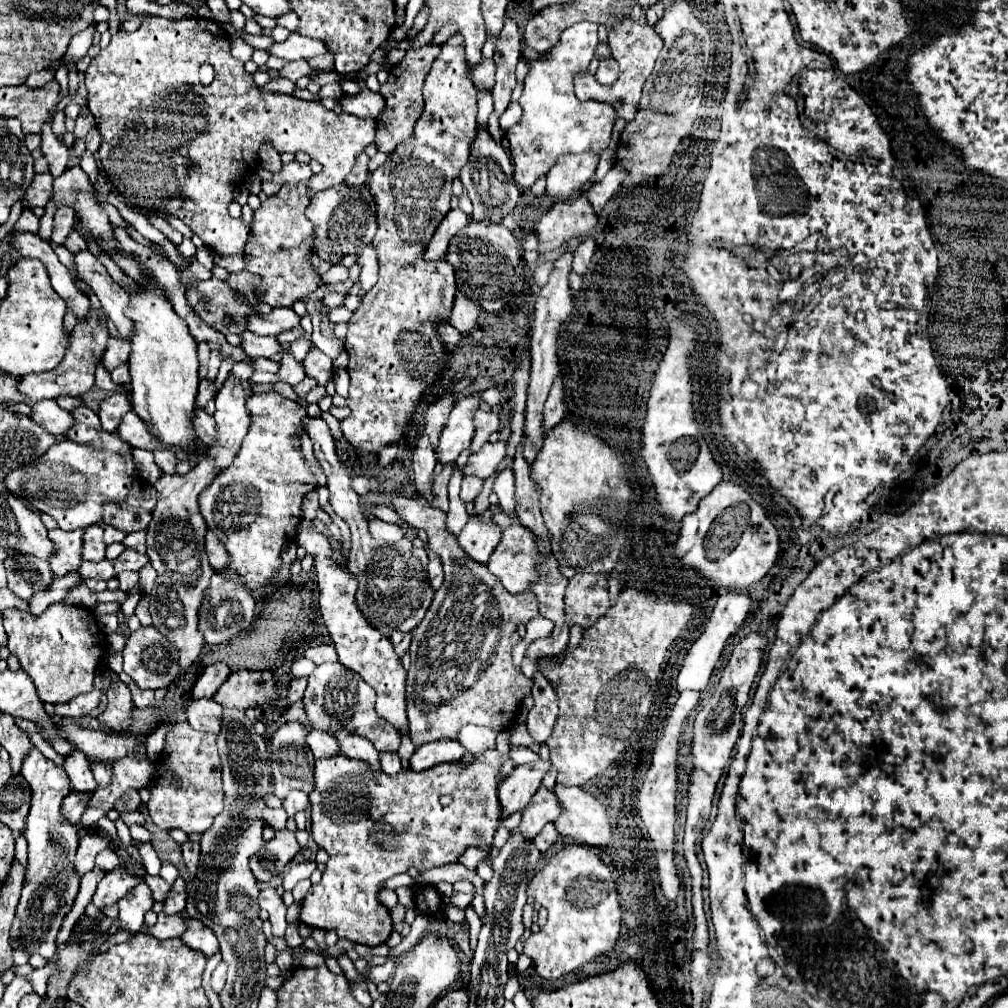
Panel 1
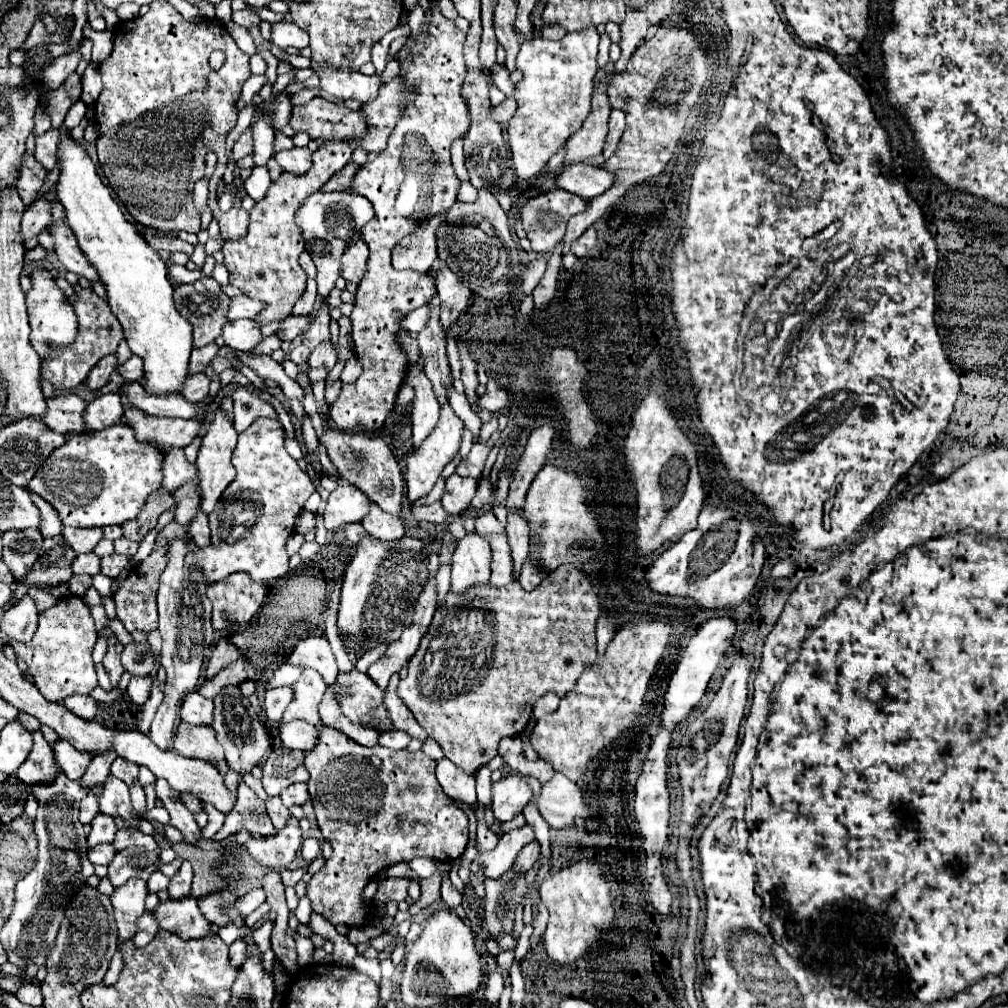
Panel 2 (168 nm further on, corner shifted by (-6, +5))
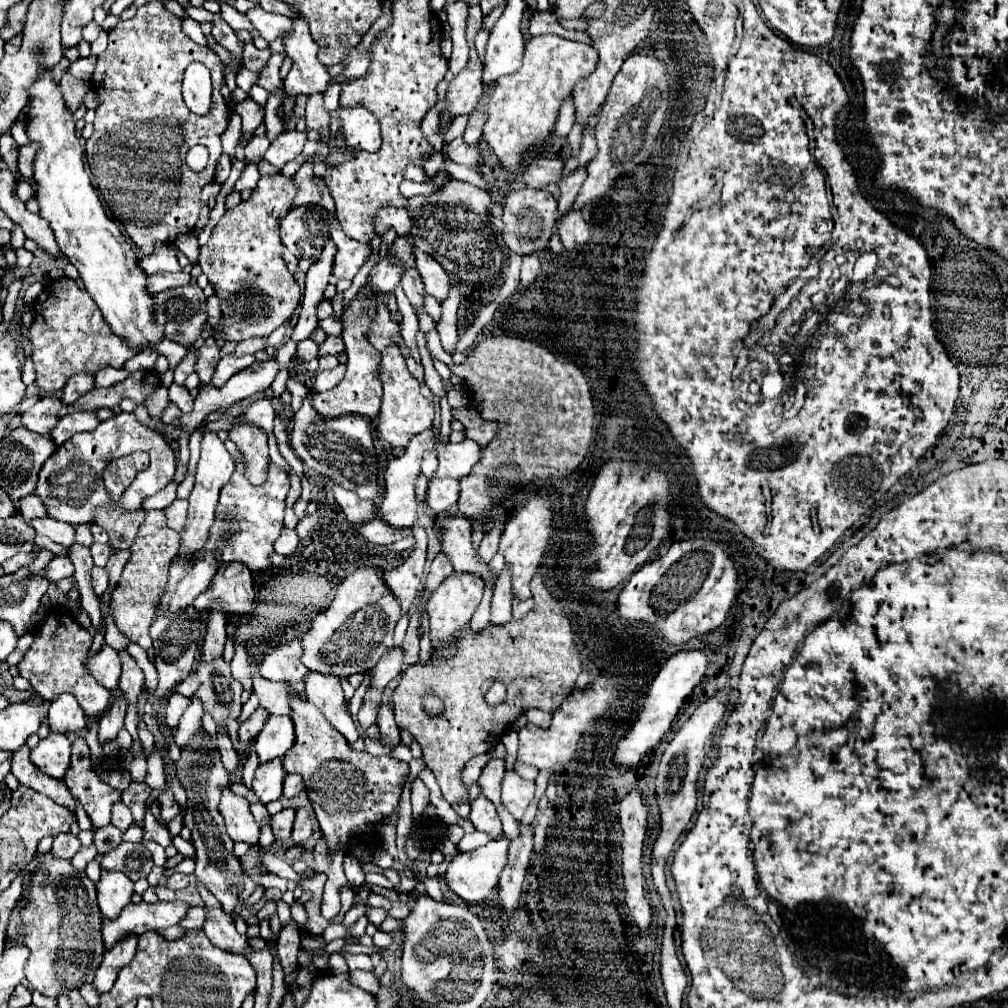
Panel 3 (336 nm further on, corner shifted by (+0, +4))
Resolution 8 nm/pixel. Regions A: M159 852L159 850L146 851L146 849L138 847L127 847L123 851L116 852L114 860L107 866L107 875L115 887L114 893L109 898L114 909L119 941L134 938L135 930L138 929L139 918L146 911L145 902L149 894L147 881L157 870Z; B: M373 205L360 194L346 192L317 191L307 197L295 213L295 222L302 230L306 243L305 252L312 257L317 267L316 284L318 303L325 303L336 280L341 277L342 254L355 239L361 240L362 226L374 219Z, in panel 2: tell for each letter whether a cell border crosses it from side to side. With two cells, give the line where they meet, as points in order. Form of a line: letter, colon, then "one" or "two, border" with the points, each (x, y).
A: two, border (146, 882), (138, 877), (133, 877), (120, 886), (115, 887)
B: one

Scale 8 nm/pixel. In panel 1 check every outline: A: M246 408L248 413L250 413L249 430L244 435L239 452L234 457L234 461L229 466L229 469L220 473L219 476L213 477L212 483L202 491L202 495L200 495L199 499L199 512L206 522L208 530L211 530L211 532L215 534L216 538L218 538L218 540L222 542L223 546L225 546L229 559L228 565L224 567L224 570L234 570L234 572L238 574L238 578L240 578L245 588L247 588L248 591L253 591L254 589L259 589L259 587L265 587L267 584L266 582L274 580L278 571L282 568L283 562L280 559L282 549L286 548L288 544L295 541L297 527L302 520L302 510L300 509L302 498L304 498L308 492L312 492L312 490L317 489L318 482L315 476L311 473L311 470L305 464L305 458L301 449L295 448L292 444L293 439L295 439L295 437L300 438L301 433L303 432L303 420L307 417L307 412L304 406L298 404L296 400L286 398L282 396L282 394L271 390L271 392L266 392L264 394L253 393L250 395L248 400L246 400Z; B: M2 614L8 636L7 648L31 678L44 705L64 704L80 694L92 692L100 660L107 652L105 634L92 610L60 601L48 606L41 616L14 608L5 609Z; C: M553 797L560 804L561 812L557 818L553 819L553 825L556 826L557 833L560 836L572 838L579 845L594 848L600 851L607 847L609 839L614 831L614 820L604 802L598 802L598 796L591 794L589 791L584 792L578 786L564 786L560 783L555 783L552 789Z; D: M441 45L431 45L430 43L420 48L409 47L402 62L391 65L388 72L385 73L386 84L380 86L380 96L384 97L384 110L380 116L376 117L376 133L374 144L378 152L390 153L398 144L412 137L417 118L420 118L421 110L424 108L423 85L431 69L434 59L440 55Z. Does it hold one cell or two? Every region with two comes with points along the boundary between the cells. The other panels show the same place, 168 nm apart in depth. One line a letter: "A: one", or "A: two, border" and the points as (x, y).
A: one
B: one
C: one
D: one

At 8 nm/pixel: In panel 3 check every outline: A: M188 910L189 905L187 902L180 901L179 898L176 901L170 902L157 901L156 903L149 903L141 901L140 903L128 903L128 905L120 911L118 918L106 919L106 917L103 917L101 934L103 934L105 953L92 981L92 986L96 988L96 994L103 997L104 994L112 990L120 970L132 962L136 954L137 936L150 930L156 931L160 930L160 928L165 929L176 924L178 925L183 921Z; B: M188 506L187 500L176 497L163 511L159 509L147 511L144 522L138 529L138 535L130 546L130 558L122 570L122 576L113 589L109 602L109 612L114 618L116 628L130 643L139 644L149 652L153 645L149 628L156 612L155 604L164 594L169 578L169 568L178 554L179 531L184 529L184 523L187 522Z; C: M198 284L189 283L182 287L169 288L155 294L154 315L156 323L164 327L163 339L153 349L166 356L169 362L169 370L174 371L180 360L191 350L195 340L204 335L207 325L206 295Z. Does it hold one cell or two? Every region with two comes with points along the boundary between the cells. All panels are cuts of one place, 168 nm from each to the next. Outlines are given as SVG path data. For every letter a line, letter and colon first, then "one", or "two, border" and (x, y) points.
A: two, border (136, 936), (134, 934), (126, 934), (105, 951)
B: two, border (163, 510), (165, 523), (178, 532)
C: two, border (163, 337), (167, 337), (189, 348)

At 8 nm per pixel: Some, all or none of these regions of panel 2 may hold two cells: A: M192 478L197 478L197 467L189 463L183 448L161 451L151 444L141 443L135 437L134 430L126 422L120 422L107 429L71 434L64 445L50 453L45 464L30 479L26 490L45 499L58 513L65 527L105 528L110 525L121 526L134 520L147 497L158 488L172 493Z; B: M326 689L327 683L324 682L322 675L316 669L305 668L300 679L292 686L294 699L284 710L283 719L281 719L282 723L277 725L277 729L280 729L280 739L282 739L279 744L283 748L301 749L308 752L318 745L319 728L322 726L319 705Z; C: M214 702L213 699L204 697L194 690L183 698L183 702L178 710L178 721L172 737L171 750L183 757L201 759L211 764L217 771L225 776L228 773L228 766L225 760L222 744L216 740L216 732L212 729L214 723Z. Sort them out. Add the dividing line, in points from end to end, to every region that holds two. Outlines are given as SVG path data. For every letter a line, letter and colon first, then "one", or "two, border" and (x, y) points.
A: two, border (163, 451), (160, 469), (162, 473), (161, 487)
B: two, border (282, 723), (294, 719), (303, 719), (318, 728)
C: two, border (180, 720), (182, 719), (192, 724), (211, 726)

